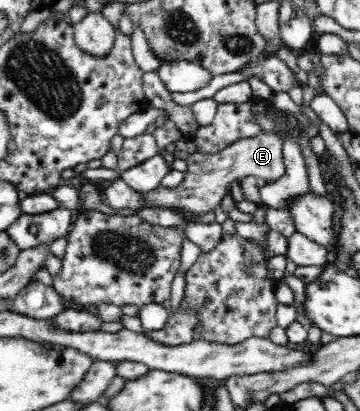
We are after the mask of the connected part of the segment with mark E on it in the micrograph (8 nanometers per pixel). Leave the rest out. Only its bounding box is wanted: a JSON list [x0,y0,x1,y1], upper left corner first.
[142,133,285,215]

